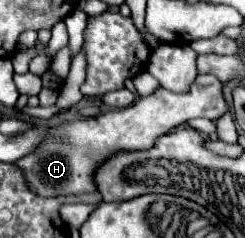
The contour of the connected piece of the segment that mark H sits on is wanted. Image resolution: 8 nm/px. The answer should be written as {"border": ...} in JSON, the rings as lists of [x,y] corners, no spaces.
{"border":[[[198,75],[188,93],[172,93],[164,87],[158,87],[154,93],[140,97],[126,109],[114,109],[100,117],[64,123],[56,129],[50,129],[50,139],[40,149],[20,159],[16,165],[24,171],[30,189],[42,197],[96,191],[92,175],[104,157],[110,157],[116,151],[150,149],[156,137],[172,131],[188,119],[206,117],[216,121],[226,111],[228,105],[222,95],[222,83],[214,75]]]}

